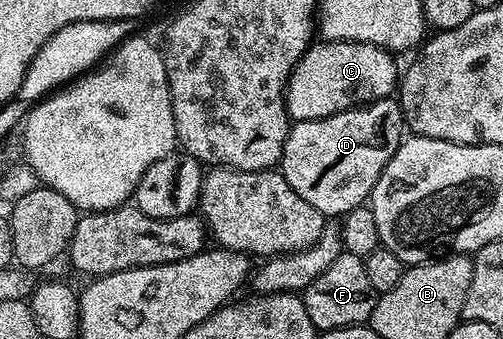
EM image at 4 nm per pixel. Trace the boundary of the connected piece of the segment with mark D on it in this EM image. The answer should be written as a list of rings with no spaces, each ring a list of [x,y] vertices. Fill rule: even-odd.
[[[393,98],[365,102],[327,118],[299,120],[289,129],[279,171],[287,178],[295,194],[299,194],[311,206],[315,206],[315,210],[319,210],[322,216],[341,218],[352,208],[362,207],[368,201],[375,182],[379,182],[379,174],[383,174],[387,162],[391,162],[406,132],[405,112],[401,109],[400,103]]]

